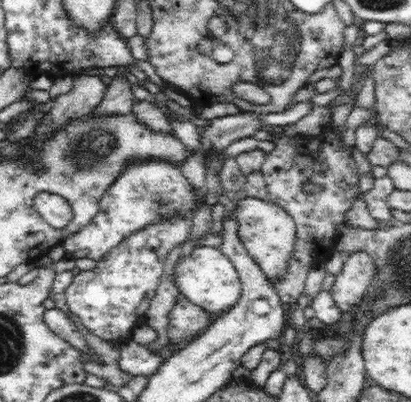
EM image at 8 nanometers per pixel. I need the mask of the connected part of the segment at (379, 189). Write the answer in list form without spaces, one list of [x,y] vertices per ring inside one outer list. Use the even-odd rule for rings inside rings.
[[[384,176],[384,177],[380,177],[380,178],[375,178],[374,179],[374,183],[373,183],[373,187],[369,190],[367,190],[366,192],[363,193],[362,197],[363,200],[365,200],[365,206],[367,206],[367,210],[369,210],[369,214],[371,214],[375,219],[378,219],[378,221],[380,221],[380,223],[385,224],[385,227],[379,227],[381,229],[385,229],[386,227],[386,223],[385,221],[392,221],[392,216],[391,213],[389,212],[389,196],[391,195],[391,193],[393,193],[393,191],[395,191],[395,186],[393,185],[393,180],[391,180],[391,178],[389,178],[389,176]]]

